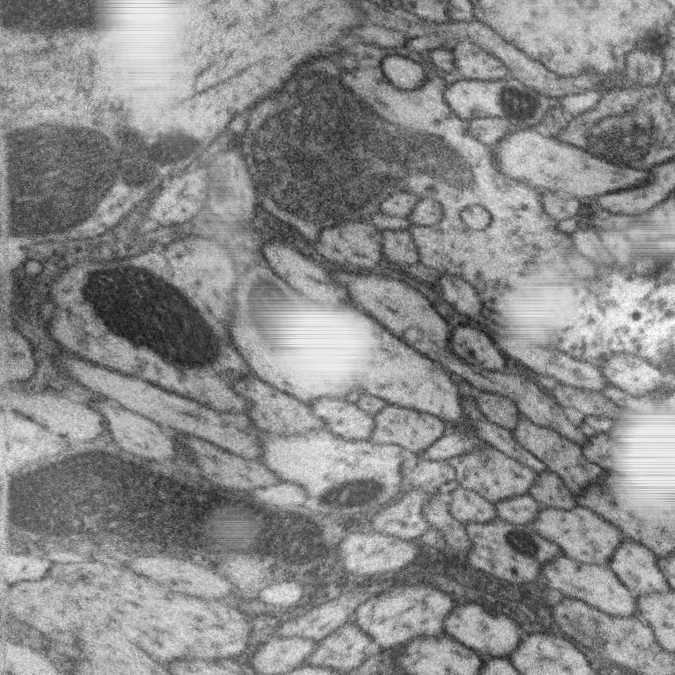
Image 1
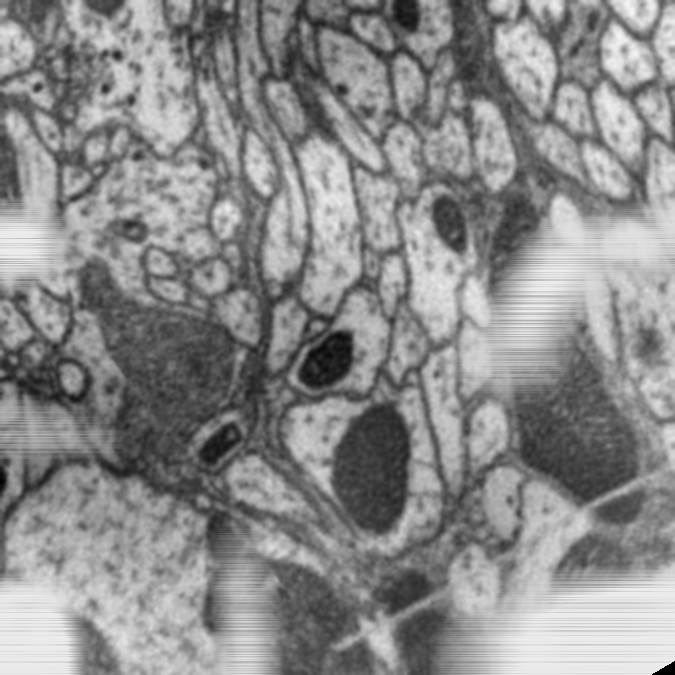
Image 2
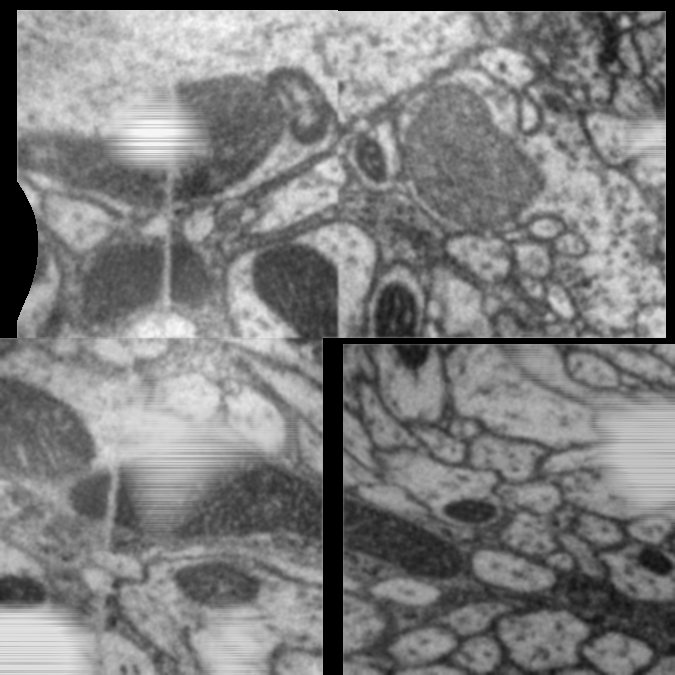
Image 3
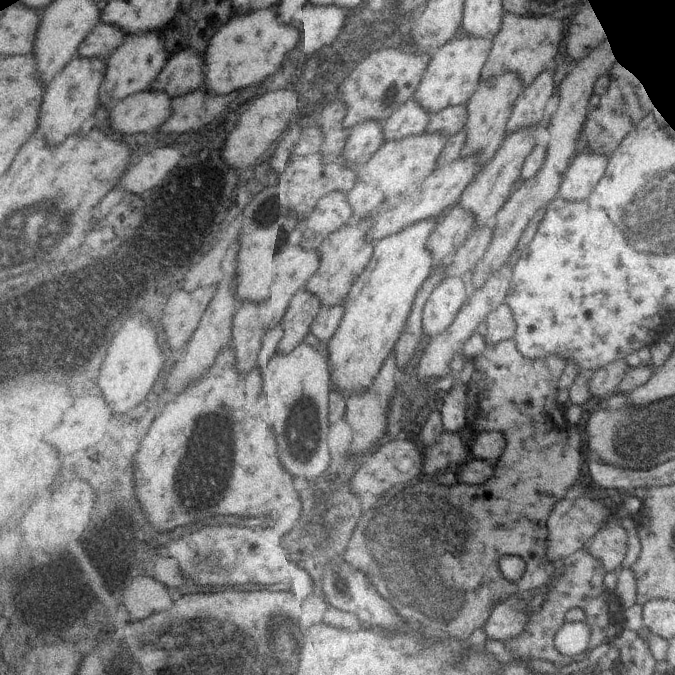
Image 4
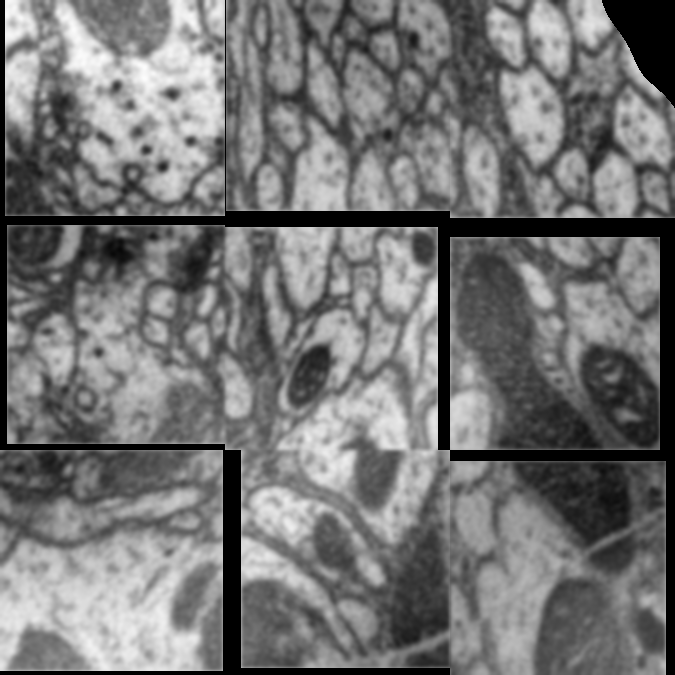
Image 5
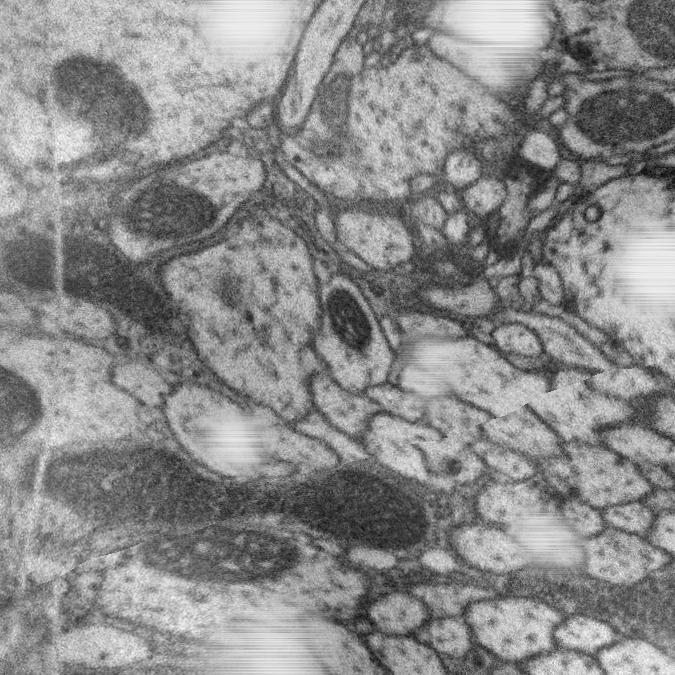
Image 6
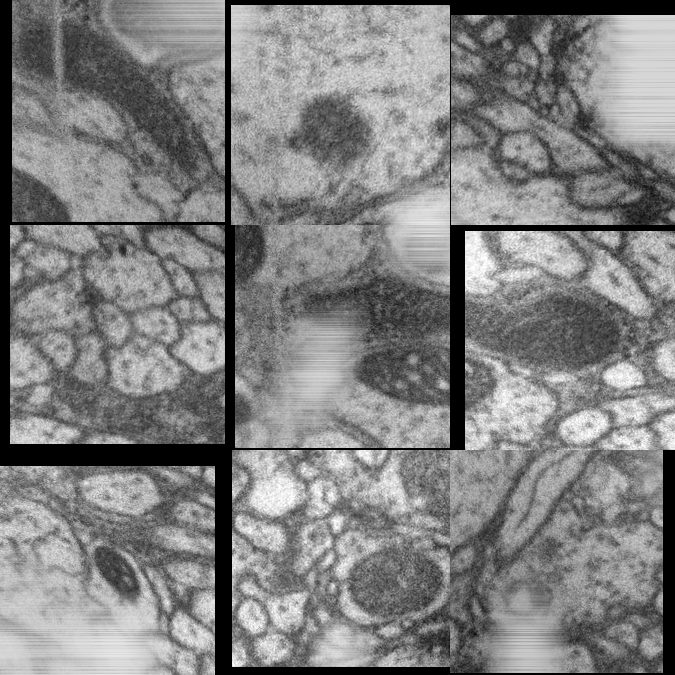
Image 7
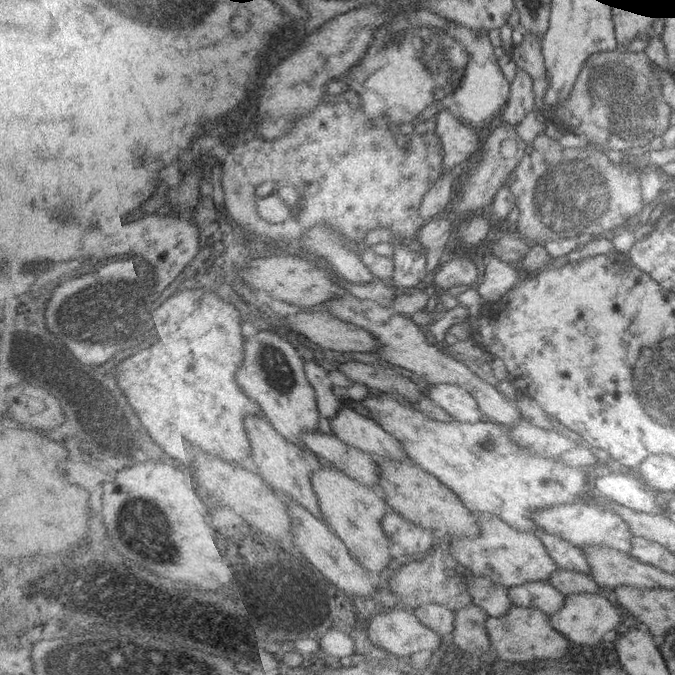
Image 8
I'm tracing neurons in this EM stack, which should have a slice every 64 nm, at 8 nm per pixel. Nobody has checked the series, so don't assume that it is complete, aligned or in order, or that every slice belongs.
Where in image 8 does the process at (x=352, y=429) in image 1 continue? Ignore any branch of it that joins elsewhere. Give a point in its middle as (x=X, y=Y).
(x=363, y=467)

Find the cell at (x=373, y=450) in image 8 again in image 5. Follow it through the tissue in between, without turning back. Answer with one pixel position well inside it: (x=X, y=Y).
(x=340, y=283)

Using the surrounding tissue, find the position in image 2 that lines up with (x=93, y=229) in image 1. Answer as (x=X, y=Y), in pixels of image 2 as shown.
(x=316, y=553)

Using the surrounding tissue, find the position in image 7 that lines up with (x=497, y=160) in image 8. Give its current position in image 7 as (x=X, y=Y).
(x=304, y=549)

